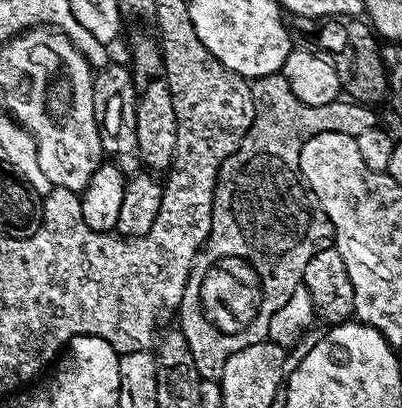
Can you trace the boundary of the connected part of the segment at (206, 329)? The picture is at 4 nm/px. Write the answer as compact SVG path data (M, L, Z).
M283 73L255 79L254 93L256 95L256 118L252 121L252 127L246 132L246 136L240 142L239 148L220 165L220 171L216 177L216 187L214 188L212 223L210 224L208 239L205 240L196 263L192 265L192 274L188 278L188 286L184 290L184 295L178 307L178 315L180 314L178 328L186 336L186 344L190 348L190 356L194 360L196 371L200 373L201 379L204 380L219 380L224 371L226 360L230 355L234 352L242 352L242 348L250 348L250 344L258 344L267 339L268 325L274 316L274 312L278 312L278 308L282 308L282 304L286 304L286 300L290 300L290 292L297 290L303 283L306 264L310 264L312 257L320 250L329 249L333 245L332 226L328 223L328 218L320 207L320 201L312 195L312 191L308 189L300 172L300 153L306 144L306 140L310 140L322 132L342 132L346 136L355 139L358 136L362 136L362 132L370 132L370 128L378 125L376 114L372 111L375 109L363 102L337 100L321 106L302 104L302 100L298 100L294 96L294 92L290 92L290 84L284 78Z

